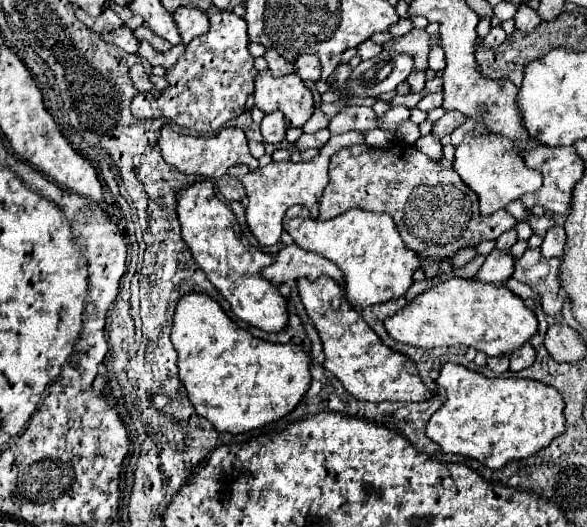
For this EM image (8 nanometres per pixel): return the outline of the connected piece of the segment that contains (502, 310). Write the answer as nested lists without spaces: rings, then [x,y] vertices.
[[[493,249],[477,271],[479,281],[453,277],[425,289],[411,303],[383,321],[389,337],[397,343],[423,349],[465,345],[487,353],[487,357],[495,357],[499,353],[511,355],[537,331],[537,317],[533,309],[529,309],[523,299],[511,293],[505,285],[491,285],[505,283],[513,275],[513,263],[515,259],[509,253]]]

